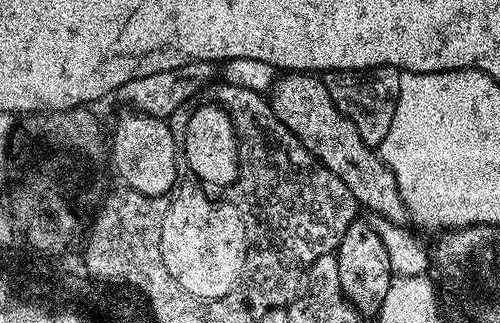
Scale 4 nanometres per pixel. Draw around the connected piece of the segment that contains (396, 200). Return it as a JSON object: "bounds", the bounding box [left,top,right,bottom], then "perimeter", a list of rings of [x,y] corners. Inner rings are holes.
{"bounds":[268,73,407,224],"perimeter":[[[285,73],[280,78],[273,87],[273,95],[268,96],[269,108],[275,117],[279,117],[279,121],[303,141],[305,148],[351,189],[362,208],[367,207],[374,211],[374,216],[391,223],[404,224],[407,212],[395,173],[391,173],[380,154],[359,137],[359,129],[355,129],[352,121],[339,113],[335,101],[331,101],[331,93],[327,93],[324,78],[313,73]]]}

